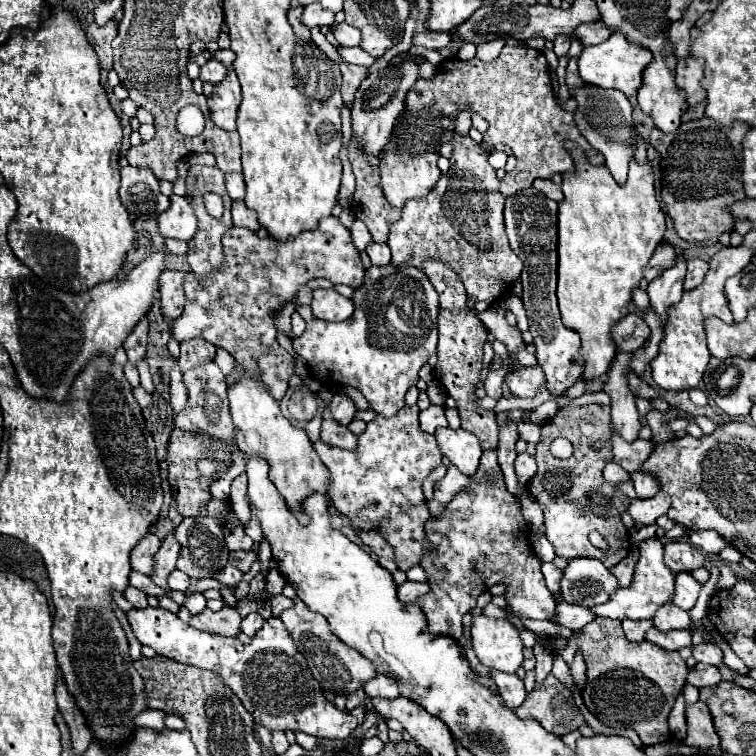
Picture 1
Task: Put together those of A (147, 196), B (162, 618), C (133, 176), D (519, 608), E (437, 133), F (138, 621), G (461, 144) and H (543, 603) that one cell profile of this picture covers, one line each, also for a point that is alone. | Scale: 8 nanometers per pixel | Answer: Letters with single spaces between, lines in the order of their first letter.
A C
B F
D H
E
G

